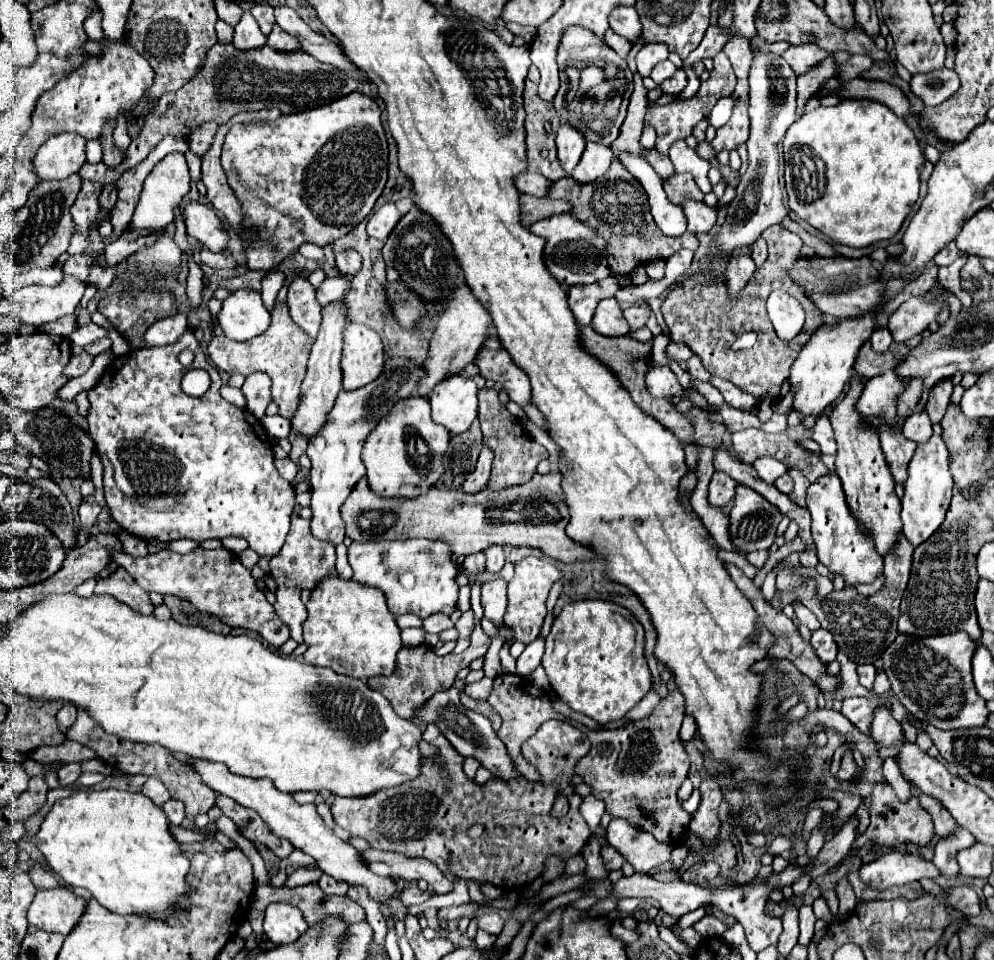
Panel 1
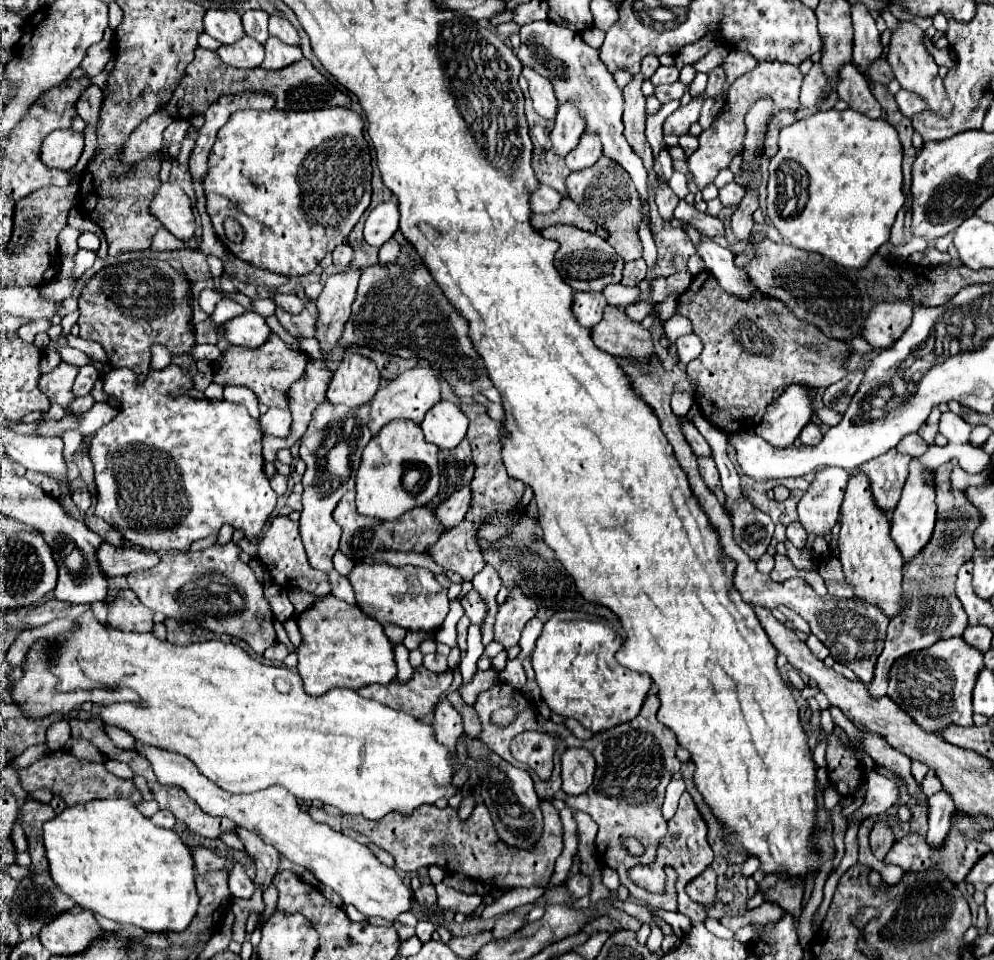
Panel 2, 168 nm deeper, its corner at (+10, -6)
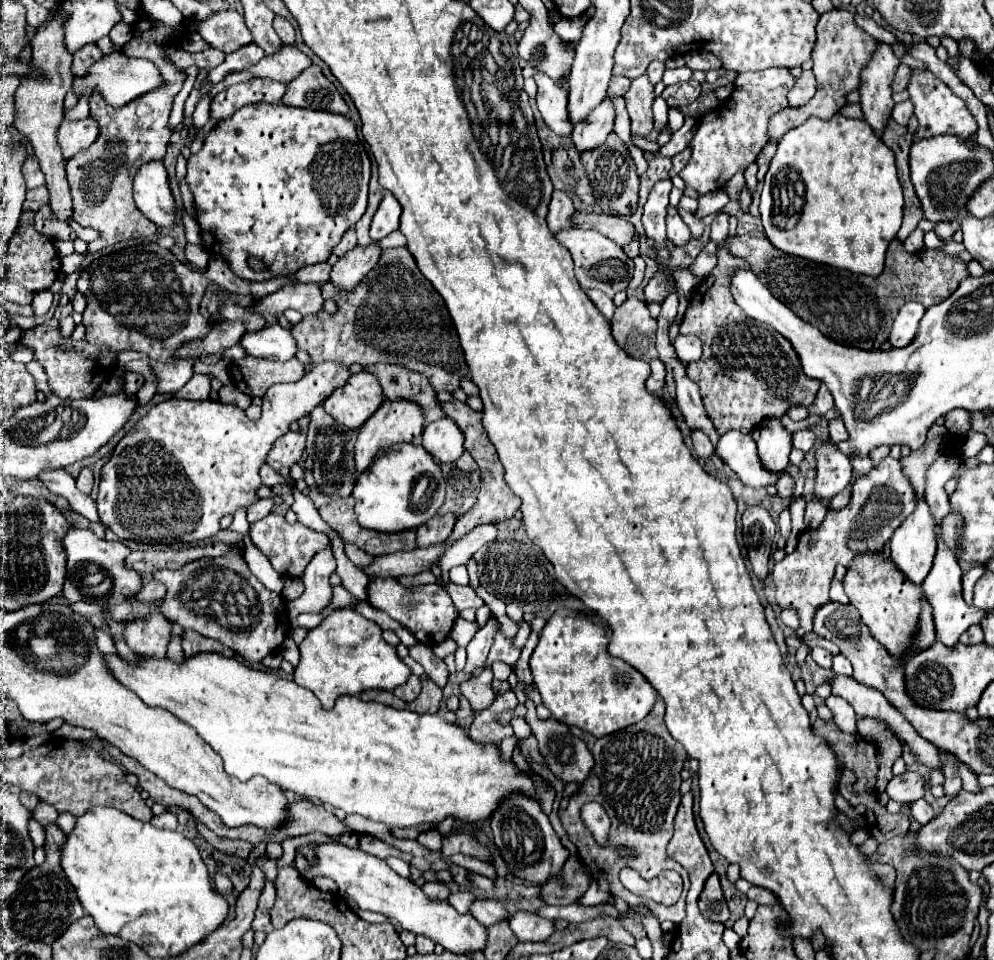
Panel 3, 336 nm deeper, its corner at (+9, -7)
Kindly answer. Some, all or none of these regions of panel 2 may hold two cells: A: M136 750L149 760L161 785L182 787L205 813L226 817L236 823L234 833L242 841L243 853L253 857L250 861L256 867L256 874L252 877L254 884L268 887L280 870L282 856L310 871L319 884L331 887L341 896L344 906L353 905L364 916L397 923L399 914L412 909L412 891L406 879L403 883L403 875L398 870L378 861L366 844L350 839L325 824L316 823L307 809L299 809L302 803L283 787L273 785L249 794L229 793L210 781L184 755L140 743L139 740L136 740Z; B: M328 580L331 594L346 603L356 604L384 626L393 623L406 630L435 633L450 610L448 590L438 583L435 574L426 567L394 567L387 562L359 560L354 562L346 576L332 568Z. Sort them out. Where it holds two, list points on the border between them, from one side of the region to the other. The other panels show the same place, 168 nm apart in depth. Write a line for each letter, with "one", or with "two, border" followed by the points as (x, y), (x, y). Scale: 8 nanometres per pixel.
A: two, border (236, 826), (238, 825), (252, 831), (263, 841), (272, 845), (281, 855)
B: two, border (346, 576), (345, 578), (353, 591), (356, 603)

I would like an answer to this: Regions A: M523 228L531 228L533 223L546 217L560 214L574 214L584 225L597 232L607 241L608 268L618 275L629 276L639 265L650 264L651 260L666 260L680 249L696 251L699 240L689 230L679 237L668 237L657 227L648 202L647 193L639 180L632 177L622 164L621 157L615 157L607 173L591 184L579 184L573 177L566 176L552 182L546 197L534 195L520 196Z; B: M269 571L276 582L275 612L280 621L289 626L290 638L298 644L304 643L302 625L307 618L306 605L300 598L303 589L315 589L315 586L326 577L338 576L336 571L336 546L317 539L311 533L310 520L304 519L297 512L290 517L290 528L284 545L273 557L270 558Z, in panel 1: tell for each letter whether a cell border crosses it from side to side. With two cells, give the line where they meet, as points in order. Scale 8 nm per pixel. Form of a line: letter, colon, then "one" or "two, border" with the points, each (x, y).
A: two, border (546, 196), (567, 200), (573, 207), (572, 213)
B: one

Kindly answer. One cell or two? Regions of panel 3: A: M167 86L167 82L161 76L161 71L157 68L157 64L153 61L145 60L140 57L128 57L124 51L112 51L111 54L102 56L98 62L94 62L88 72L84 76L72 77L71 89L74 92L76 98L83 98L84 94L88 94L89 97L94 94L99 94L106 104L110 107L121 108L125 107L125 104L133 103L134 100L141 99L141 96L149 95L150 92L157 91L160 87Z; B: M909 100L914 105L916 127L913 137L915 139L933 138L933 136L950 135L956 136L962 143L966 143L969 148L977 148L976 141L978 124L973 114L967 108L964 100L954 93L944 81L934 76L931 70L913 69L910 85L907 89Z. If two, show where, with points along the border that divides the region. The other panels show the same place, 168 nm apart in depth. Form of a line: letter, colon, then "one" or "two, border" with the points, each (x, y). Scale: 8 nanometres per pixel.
A: one
B: one

